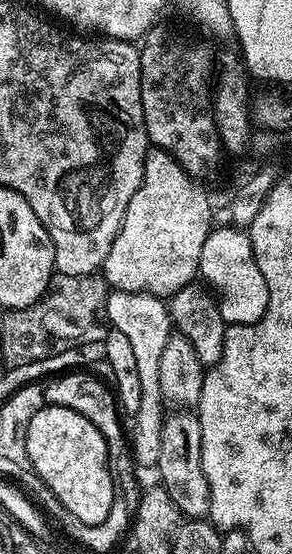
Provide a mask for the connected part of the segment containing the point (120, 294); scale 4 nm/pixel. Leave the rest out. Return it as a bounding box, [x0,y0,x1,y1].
[106,290,172,468]

